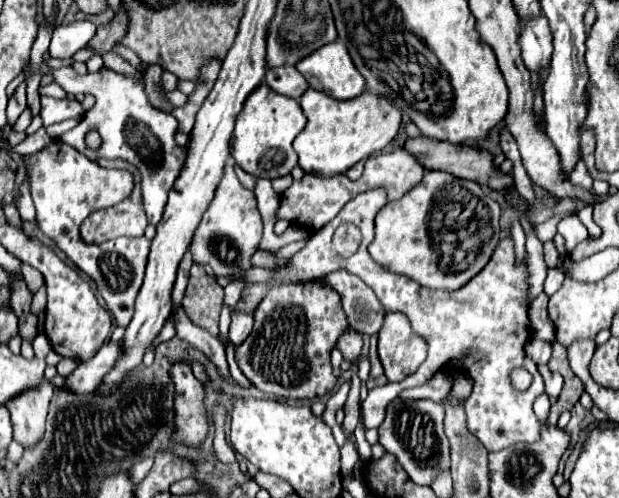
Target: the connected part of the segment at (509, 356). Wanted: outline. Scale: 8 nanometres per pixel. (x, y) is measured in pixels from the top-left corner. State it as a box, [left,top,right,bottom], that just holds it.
[232,190,544,452]

